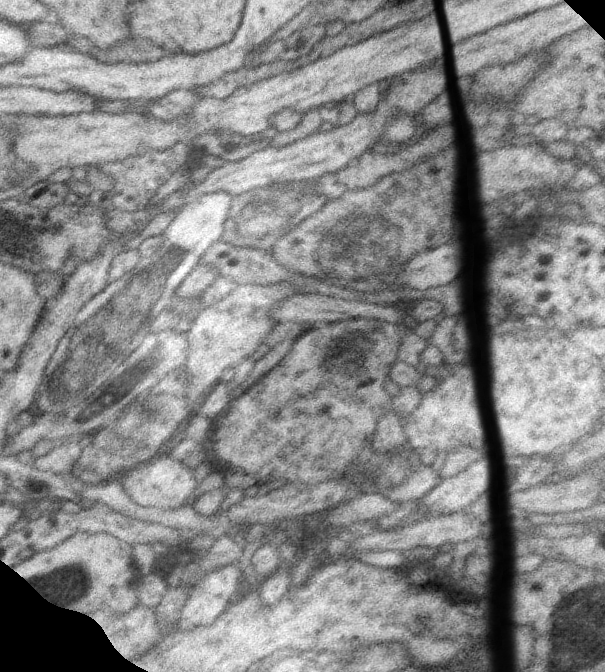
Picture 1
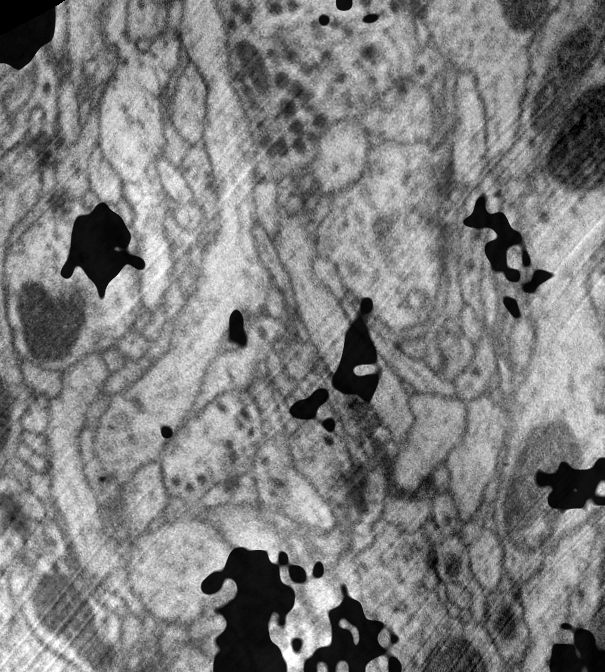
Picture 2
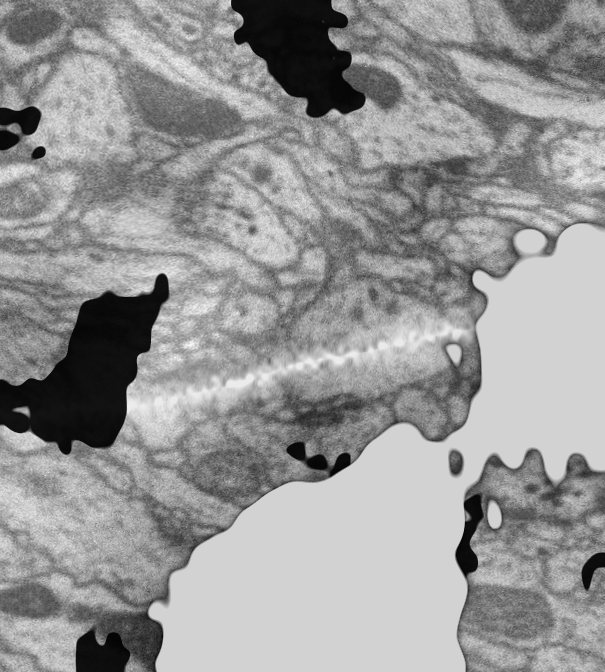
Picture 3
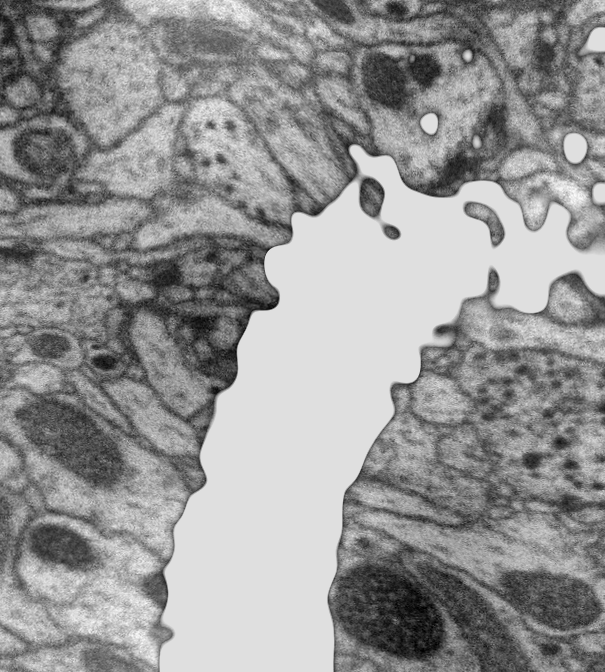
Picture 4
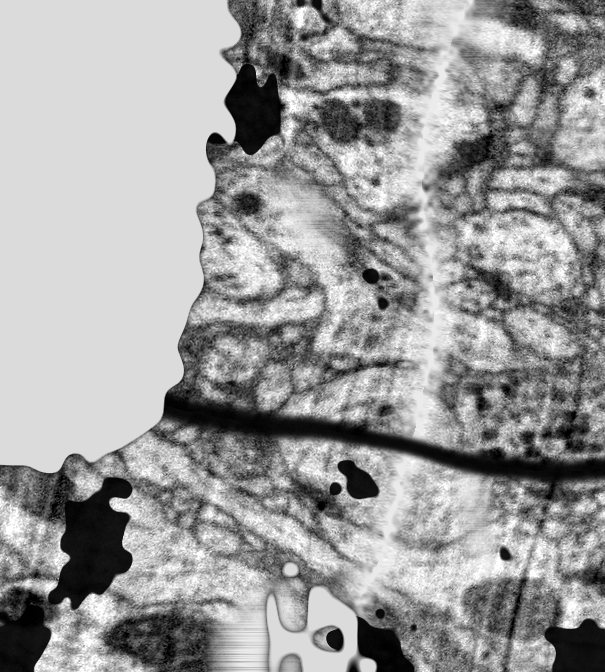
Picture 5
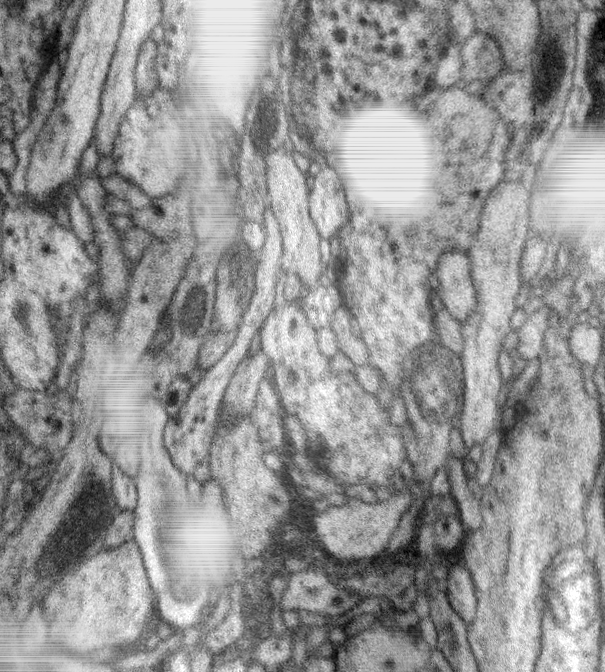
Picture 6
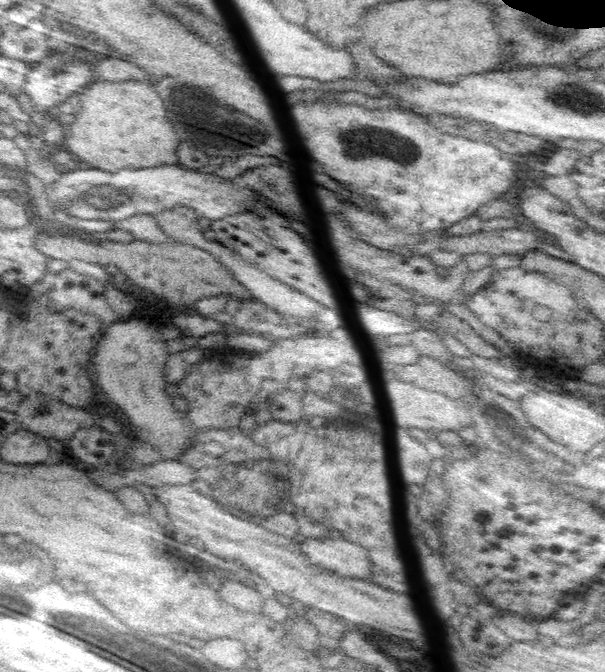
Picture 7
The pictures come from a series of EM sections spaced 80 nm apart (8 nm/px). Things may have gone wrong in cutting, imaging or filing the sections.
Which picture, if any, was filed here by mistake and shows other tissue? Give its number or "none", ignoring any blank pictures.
none

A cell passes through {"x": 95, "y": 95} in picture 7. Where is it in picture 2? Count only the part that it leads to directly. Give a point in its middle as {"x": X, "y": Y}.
{"x": 181, "y": 568}

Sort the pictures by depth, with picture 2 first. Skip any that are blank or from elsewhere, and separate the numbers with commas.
2, 4, 5, 3, 7, 6, 1

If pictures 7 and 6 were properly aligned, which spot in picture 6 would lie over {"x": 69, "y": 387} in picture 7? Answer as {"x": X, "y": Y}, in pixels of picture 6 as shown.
{"x": 398, "y": 564}

